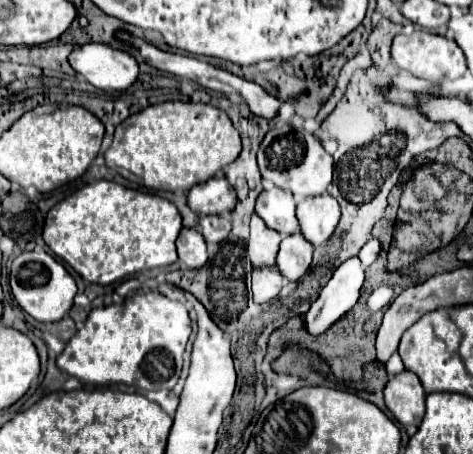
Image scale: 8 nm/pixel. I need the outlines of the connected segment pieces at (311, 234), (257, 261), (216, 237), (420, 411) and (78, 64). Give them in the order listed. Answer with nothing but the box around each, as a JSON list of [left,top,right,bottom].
[[296,193,340,247],[246,215,282,269],[200,215,230,245],[384,371,426,425],[70,43,138,91]]

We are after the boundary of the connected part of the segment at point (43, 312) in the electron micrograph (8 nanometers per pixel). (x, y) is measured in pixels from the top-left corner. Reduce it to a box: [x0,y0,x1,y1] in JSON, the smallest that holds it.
[10,249,76,323]

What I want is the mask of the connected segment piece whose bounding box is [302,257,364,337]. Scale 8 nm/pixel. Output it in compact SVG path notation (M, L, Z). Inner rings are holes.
M358 257L344 261L330 281L322 287L316 301L310 305L304 315L304 329L310 335L322 335L338 319L342 319L358 301L360 289L364 283L364 269L358 263Z

